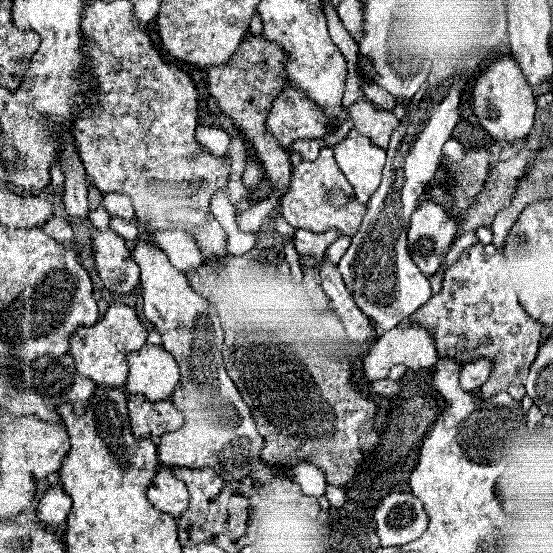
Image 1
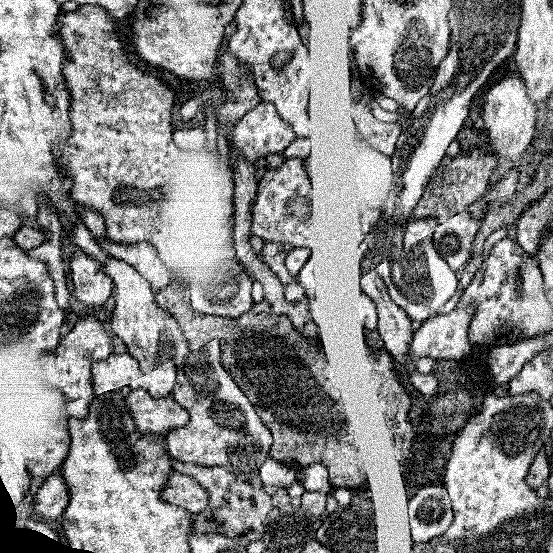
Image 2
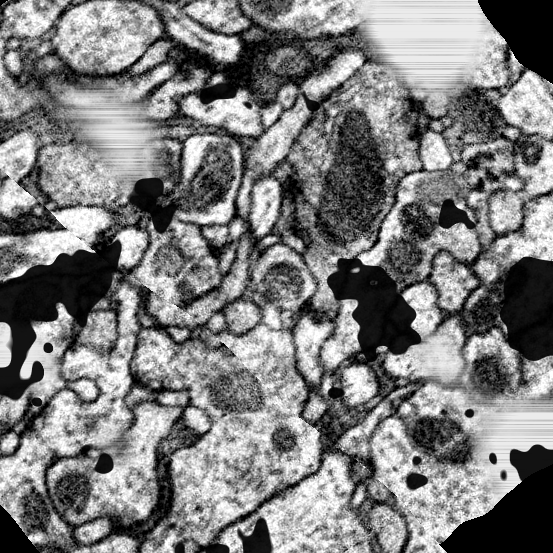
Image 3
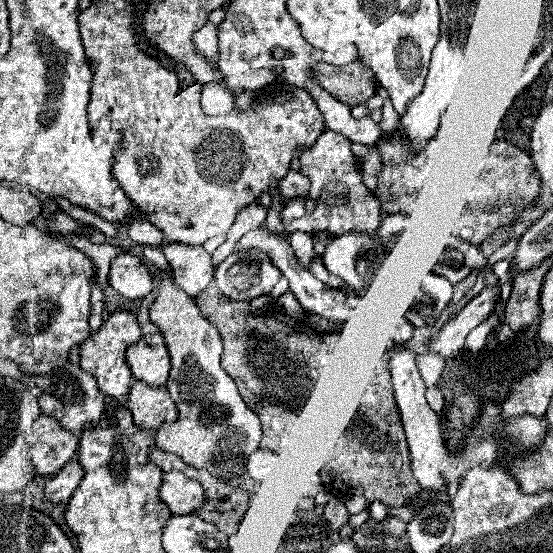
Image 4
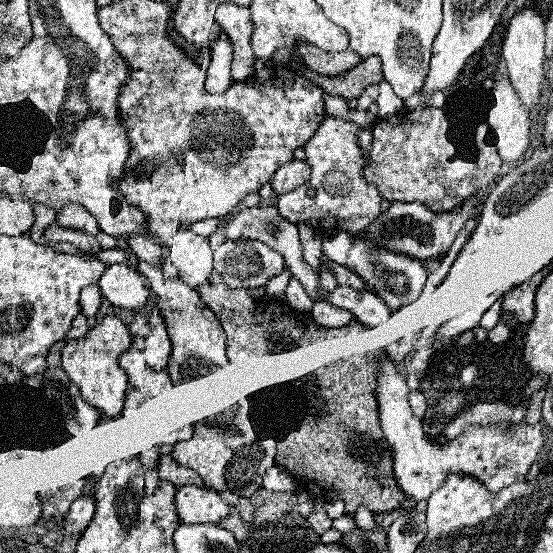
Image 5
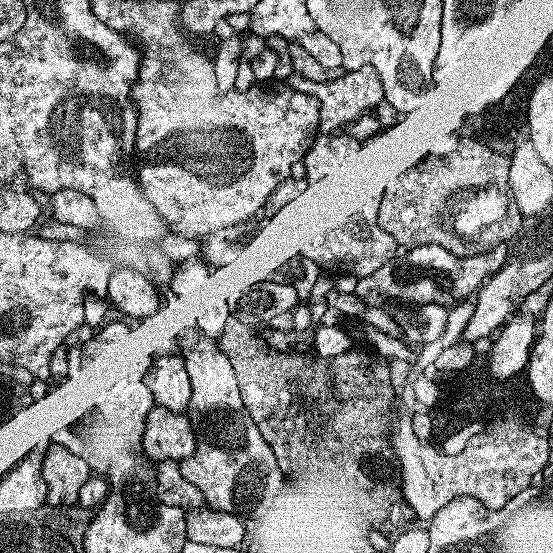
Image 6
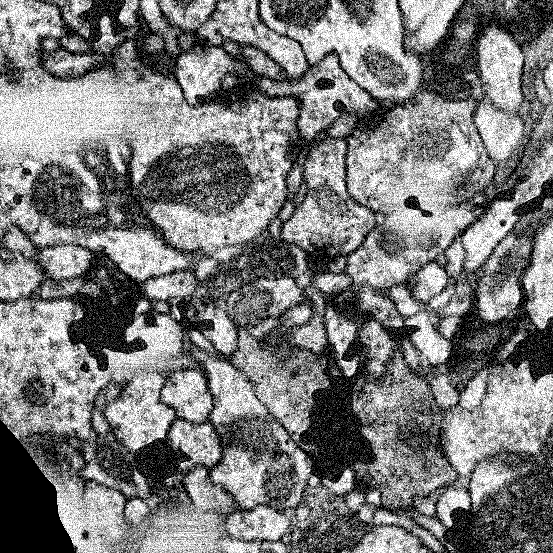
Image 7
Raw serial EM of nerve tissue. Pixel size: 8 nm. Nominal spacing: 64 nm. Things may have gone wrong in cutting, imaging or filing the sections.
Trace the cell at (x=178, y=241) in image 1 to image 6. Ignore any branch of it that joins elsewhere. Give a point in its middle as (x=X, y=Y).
(x=191, y=280)

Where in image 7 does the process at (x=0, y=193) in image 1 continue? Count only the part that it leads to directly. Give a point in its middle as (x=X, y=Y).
(x=10, y=279)

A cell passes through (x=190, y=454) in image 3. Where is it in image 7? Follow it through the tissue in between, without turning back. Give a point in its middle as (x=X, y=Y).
(x=211, y=177)

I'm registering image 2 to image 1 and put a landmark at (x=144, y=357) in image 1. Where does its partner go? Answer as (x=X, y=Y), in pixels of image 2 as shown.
(x=110, y=365)

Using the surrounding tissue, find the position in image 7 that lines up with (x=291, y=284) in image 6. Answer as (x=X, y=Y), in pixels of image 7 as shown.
(x=284, y=275)

